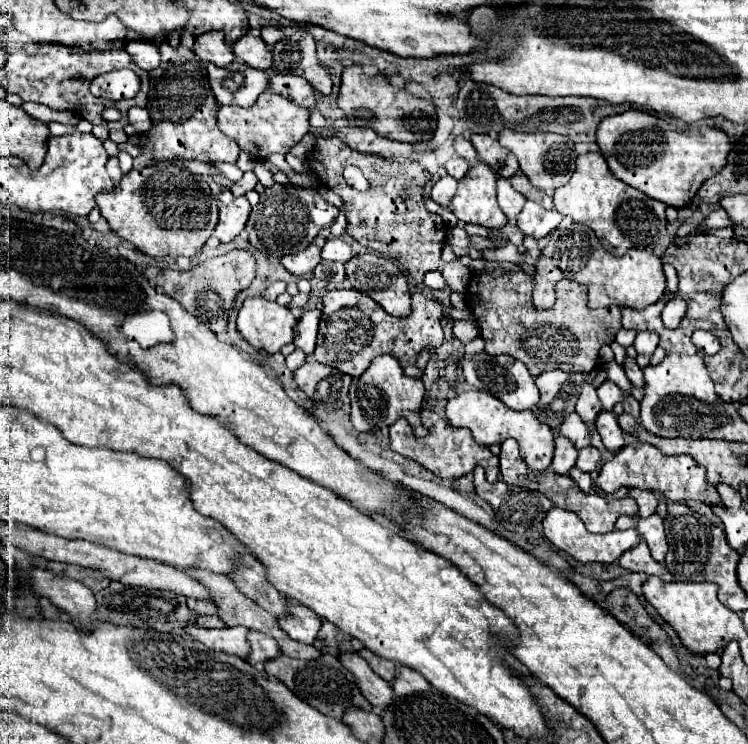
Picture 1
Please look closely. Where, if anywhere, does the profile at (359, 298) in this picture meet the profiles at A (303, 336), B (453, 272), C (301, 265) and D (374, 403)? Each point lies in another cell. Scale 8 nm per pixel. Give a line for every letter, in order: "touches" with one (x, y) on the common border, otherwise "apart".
A: touches (317, 332)
B: apart
C: apart
D: touches (397, 362)

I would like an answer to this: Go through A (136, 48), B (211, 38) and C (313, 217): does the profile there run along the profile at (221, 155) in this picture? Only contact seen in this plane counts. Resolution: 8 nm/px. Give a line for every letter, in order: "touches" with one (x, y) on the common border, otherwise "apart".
A: touches (160, 60)
B: touches (199, 57)
C: apart

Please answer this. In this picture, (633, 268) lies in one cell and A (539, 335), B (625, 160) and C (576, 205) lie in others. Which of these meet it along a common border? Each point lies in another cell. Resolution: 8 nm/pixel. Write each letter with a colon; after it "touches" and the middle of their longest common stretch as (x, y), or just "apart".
A: touches (554, 294)
B: apart
C: touches (604, 245)

